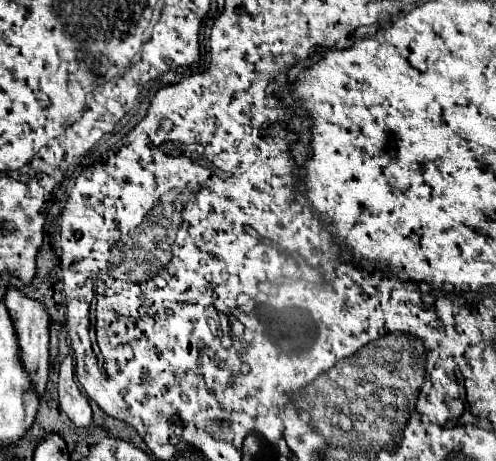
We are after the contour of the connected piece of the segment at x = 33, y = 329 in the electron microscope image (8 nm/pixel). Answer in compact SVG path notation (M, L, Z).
M15 287L7 289L5 305L9 309L9 315L15 323L15 331L19 335L19 347L21 347L21 359L25 363L25 369L31 373L31 379L37 387L37 393L43 395L47 375L49 375L49 313L45 305L37 299L29 299L25 293L21 293Z

